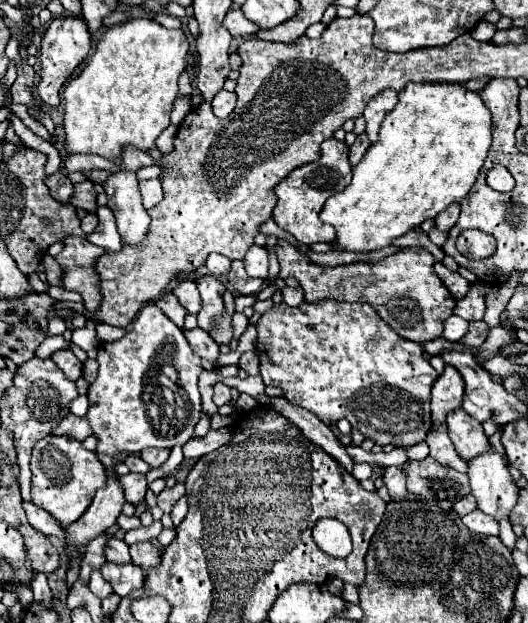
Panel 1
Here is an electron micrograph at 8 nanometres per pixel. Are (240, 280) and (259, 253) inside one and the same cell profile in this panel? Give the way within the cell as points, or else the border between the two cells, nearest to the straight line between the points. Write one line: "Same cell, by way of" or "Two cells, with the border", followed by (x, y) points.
Two cells, with the border (243, 260), (245, 271), (251, 277), (261, 278), (265, 280)

